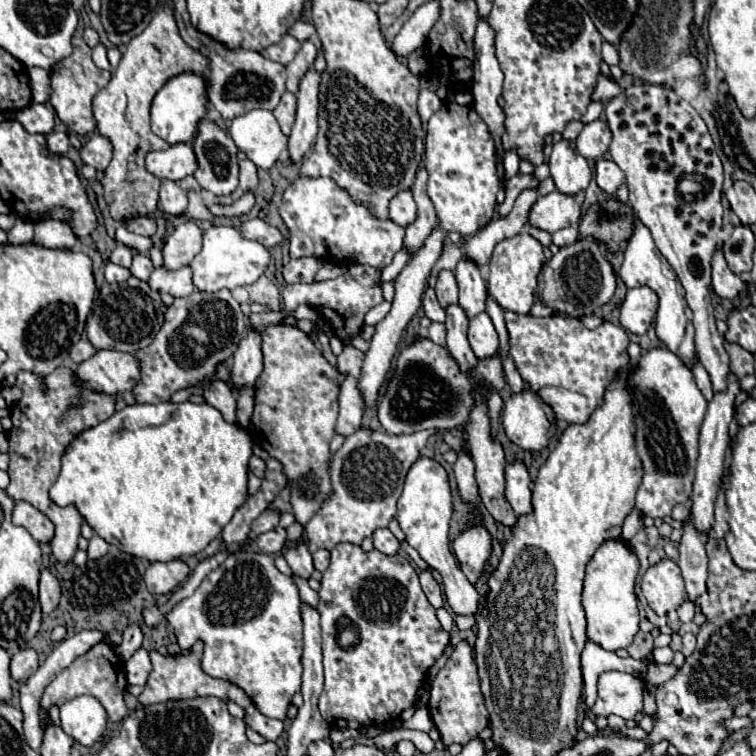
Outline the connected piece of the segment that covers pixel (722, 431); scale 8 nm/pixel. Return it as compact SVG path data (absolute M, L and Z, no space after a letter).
M727 373L725 377L727 381L727 389L725 391L717 391L713 395L713 399L707 405L707 413L699 431L699 461L697 461L697 477L693 483L693 507L691 507L691 521L697 527L699 533L707 533L713 525L713 505L717 499L717 491L719 491L719 483L721 483L721 475L723 475L723 457L725 457L725 449L727 449L727 441L729 441L729 423L733 421L733 413L735 413L735 397L741 393L741 385L739 385L739 377L735 373Z

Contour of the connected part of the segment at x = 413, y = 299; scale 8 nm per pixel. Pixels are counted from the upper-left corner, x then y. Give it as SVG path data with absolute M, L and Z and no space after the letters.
M437 225L433 229L433 233L425 239L423 247L417 249L417 253L409 259L409 263L403 267L403 271L397 275L397 279L393 281L395 285L395 299L393 299L393 307L391 311L387 313L387 317L383 321L377 323L377 331L369 343L369 351L365 353L365 359L363 359L363 367L361 367L361 375L359 375L359 381L357 381L357 389L363 397L363 403L365 407L373 407L377 403L377 397L379 397L379 391L381 391L381 385L391 369L391 359L397 351L397 345L399 345L399 339L401 339L401 333L403 329L407 327L407 323L413 319L413 315L417 313L417 309L421 307L421 297L423 297L423 291L427 287L427 277L435 265L435 261L441 257L443 253L443 245L445 245L445 229L441 225Z

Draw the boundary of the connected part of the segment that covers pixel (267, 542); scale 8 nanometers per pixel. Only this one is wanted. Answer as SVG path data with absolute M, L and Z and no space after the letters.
M277 525L273 531L261 533L261 535L255 539L255 543L257 543L257 547L259 547L263 553L277 555L277 553L281 553L285 539L287 539L287 535L285 535L285 529Z

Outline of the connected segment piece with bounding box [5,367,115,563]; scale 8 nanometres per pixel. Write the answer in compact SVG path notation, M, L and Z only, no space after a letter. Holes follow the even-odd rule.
M57 367L57 371L53 371L53 375L45 379L37 379L37 375L21 371L17 375L17 387L23 391L23 397L11 409L11 419L13 419L13 429L9 433L9 441L13 445L9 447L11 483L5 491L15 501L31 503L53 521L55 537L51 541L51 549L57 561L67 563L77 551L77 539L81 535L83 517L75 505L59 507L57 503L53 503L49 497L49 487L53 485L53 479L57 479L57 471L61 469L61 457L65 455L73 439L79 433L109 419L109 415L115 413L115 397L85 387L83 383L79 383L79 379L69 367ZM15 423L17 423L17 433L15 433Z

